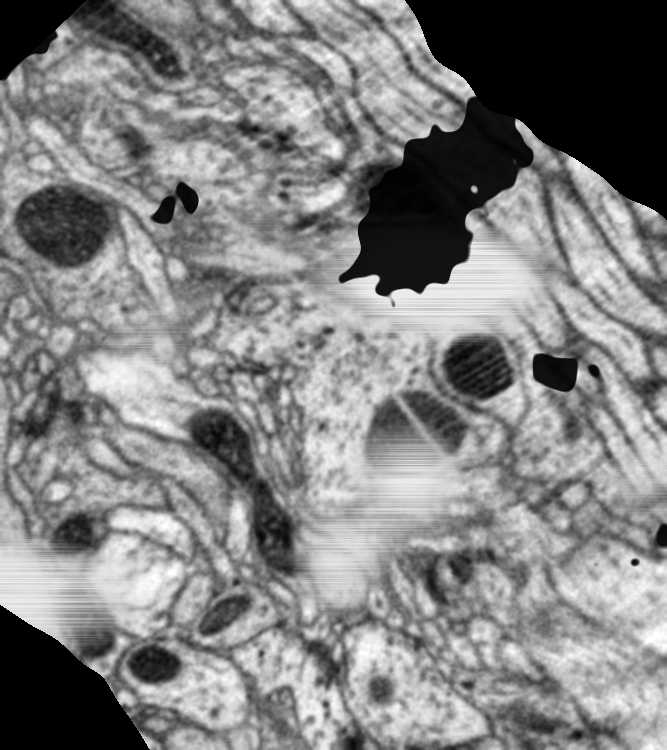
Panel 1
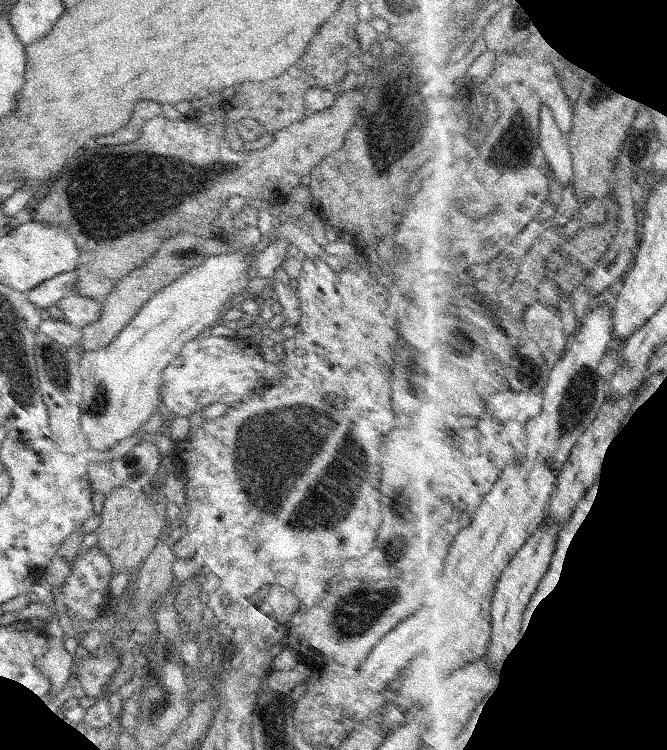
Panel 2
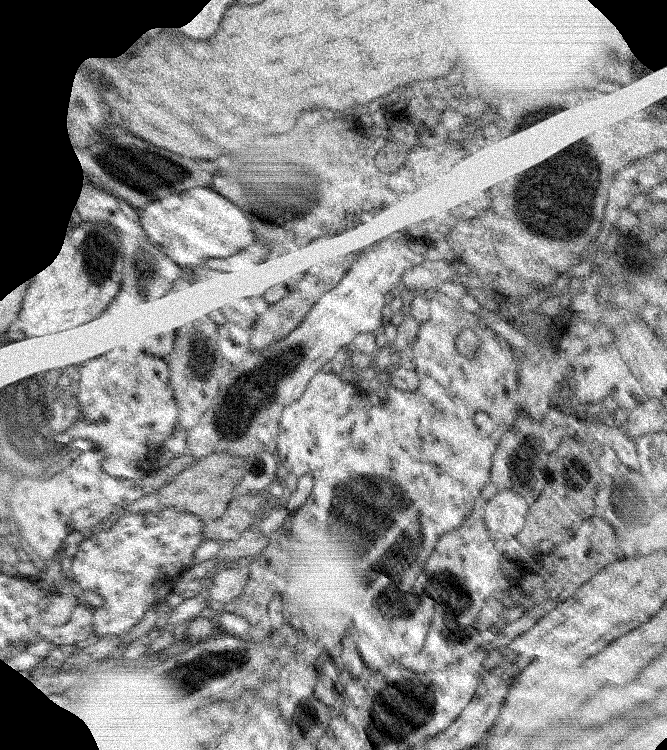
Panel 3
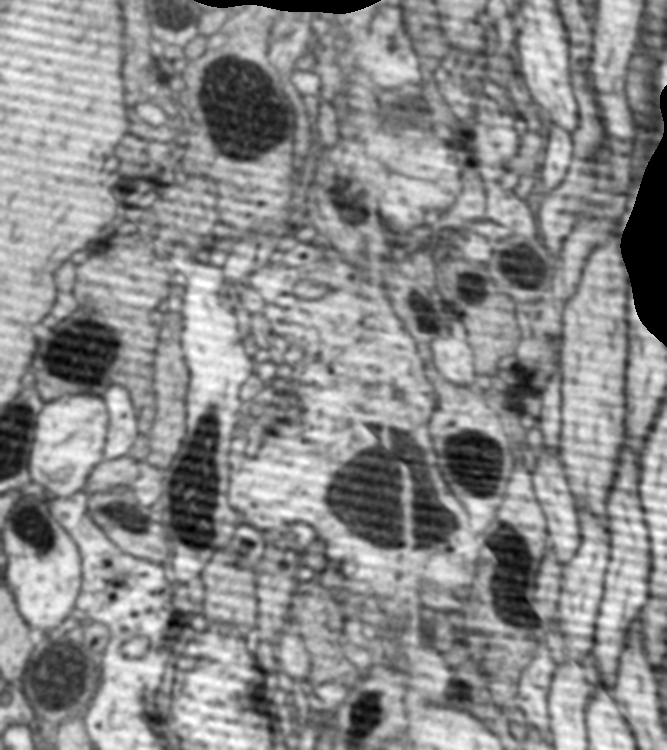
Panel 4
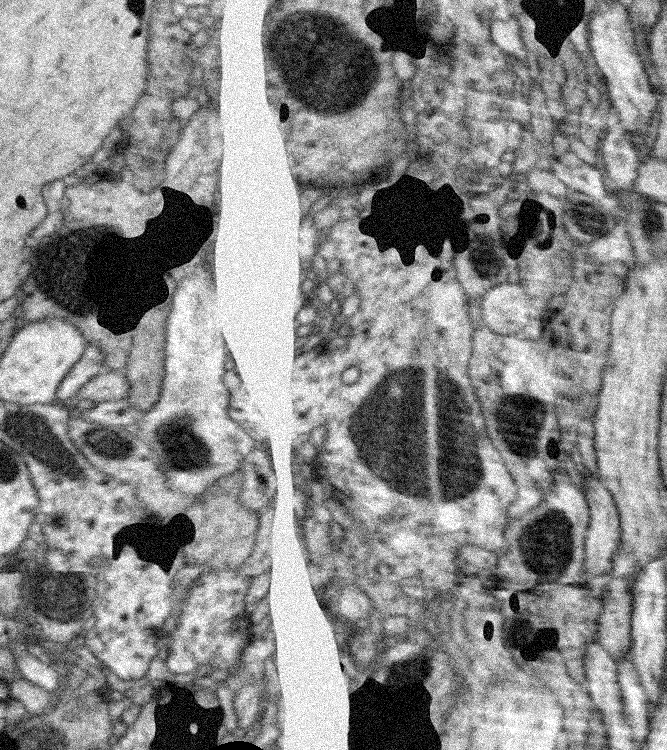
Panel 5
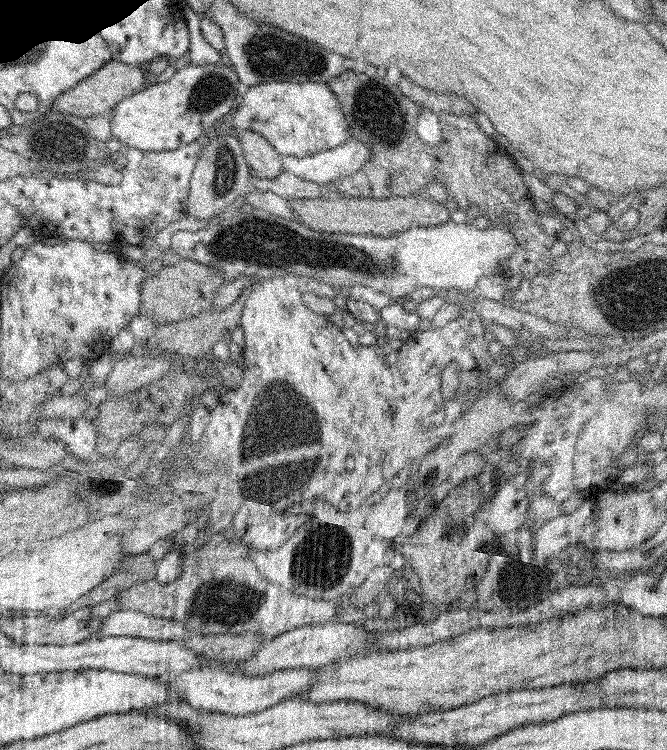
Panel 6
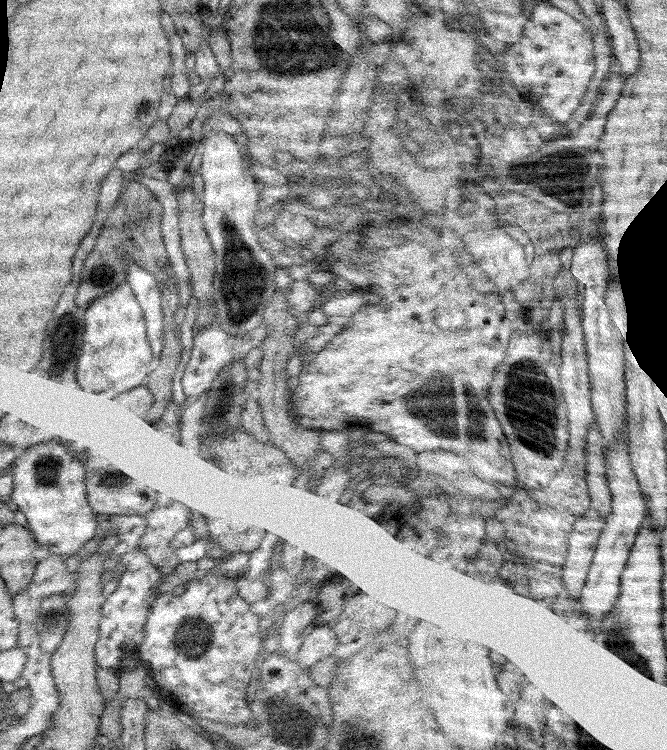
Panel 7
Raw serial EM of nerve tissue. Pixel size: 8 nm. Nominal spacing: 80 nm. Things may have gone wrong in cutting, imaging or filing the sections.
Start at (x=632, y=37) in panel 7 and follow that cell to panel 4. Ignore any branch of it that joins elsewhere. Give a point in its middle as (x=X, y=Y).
(x=560, y=155)

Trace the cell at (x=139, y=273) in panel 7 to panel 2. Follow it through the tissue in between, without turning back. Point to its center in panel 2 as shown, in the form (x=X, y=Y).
(x=49, y=293)

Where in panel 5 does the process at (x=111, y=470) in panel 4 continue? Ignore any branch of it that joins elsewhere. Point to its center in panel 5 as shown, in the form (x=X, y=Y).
(x=109, y=387)

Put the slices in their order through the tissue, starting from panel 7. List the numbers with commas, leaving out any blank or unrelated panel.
7, 1, 6, 4, 3, 5, 2

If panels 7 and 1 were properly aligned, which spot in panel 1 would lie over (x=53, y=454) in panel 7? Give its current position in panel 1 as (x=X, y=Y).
(x=137, y=648)

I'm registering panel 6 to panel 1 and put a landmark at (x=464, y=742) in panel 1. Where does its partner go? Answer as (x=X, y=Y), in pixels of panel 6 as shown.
(x=0, y=334)

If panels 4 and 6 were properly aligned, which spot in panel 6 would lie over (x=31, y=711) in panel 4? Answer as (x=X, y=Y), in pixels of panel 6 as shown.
(x=17, y=126)

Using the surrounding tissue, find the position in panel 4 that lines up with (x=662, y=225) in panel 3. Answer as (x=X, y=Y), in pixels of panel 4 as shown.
(x=334, y=59)

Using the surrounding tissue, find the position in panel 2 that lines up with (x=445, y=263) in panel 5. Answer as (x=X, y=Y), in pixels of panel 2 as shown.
(x=382, y=358)

